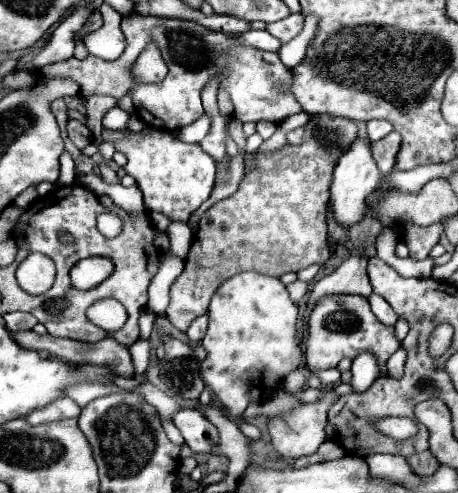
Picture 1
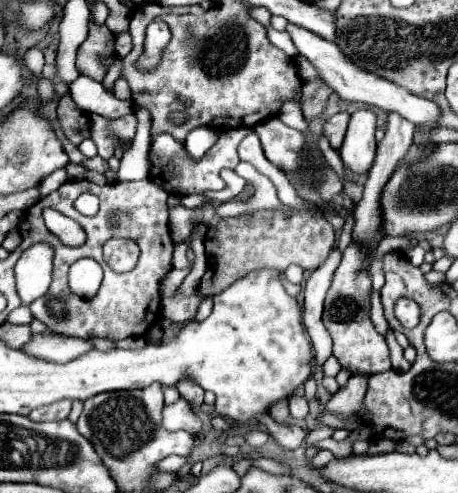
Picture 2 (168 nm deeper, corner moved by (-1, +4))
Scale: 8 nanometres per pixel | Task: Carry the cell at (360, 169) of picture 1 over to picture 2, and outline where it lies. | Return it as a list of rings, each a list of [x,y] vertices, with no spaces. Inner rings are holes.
[[[361,108],[349,120],[349,128],[339,150],[341,160],[353,174],[367,174],[373,166],[376,149],[375,114],[369,108]]]

